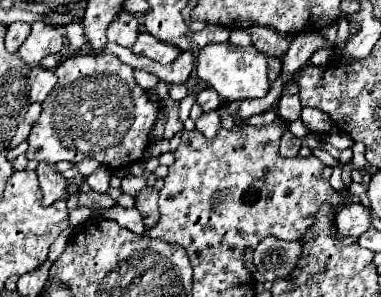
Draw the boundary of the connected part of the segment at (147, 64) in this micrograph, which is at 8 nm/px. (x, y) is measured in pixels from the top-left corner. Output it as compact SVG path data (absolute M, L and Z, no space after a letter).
M107 43L105 53L117 55L121 61L131 65L133 69L143 69L147 73L153 73L165 83L185 83L189 73L193 71L193 65L195 65L193 51L181 51L179 57L169 65L161 65L161 63L157 63L153 59L147 59L147 57L137 57L129 49L123 49L123 47L115 45L115 43Z

